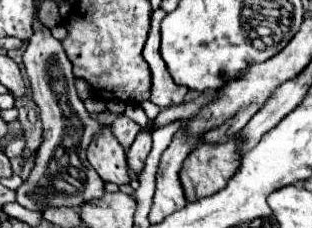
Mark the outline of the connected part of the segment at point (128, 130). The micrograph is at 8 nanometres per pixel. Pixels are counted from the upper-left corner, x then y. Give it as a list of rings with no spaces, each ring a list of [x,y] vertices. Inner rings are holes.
[[[121,115],[121,117],[117,117],[113,123],[111,123],[111,133],[115,135],[115,139],[125,147],[125,149],[129,149],[129,145],[135,141],[135,135],[141,131],[141,127],[135,123],[135,121],[131,121],[129,117],[125,117],[125,115]]]

